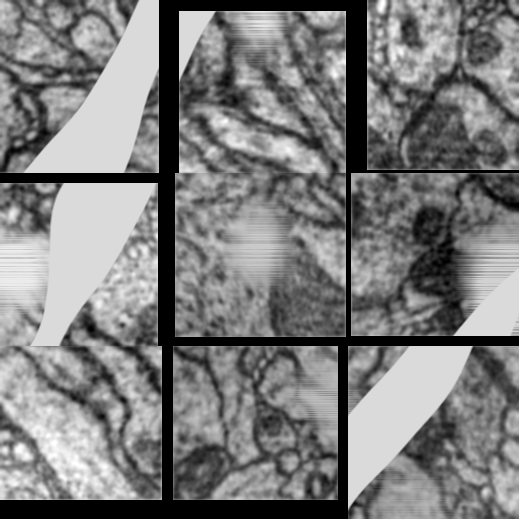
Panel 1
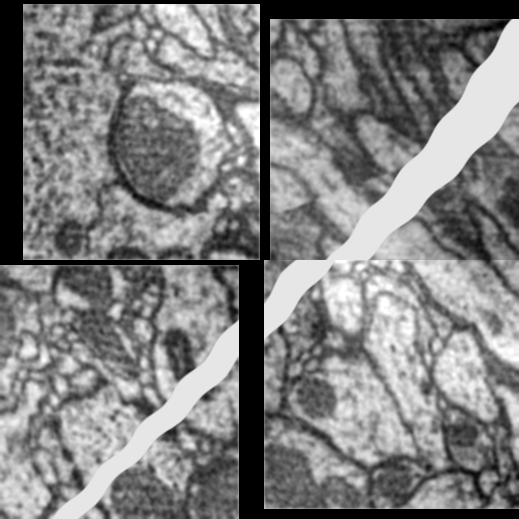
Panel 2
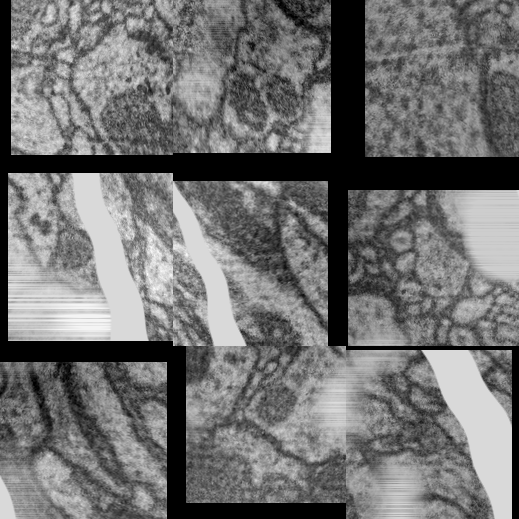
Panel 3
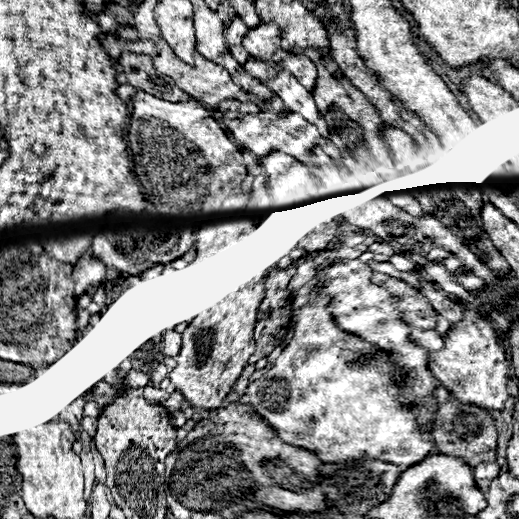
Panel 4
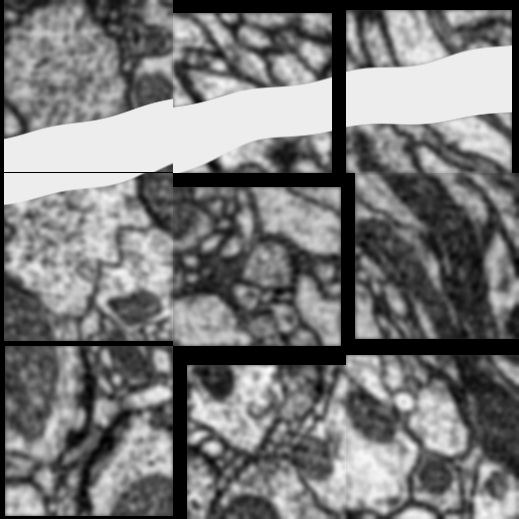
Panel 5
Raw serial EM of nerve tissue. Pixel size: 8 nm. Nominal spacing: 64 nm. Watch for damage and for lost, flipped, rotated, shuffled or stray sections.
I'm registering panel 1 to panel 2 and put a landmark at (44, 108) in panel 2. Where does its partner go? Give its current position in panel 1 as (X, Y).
(193, 241)

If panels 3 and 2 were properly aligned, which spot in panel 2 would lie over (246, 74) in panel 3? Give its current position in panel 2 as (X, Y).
(137, 253)

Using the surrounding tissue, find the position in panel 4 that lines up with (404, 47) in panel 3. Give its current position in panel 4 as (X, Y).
(52, 45)

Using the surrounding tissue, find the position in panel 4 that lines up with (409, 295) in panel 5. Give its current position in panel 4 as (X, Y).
(418, 258)

